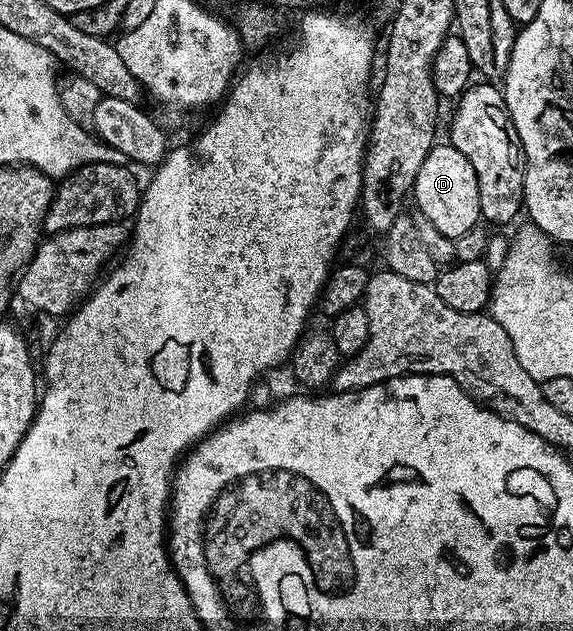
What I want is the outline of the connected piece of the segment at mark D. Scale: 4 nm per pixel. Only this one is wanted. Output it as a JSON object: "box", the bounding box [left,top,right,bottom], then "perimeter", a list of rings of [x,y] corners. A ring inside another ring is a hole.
{"box":[411,142,482,240],"perimeter":[[[438,142],[427,153],[423,165],[419,168],[419,177],[415,177],[415,185],[411,192],[417,198],[417,211],[439,229],[447,238],[455,240],[467,233],[473,226],[482,222],[479,209],[479,181],[475,177],[475,169],[471,169],[471,161],[459,153],[452,143]]]}

